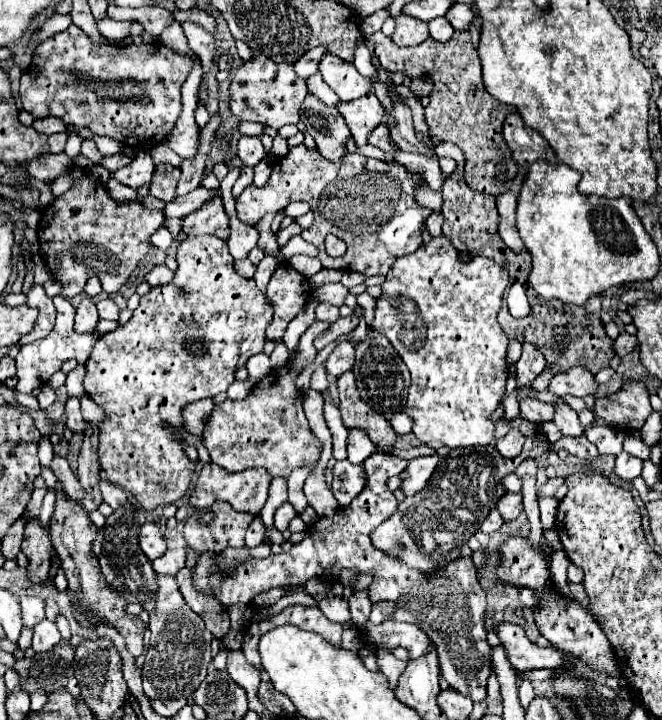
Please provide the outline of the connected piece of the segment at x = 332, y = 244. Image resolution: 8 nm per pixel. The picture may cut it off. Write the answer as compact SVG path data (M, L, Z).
M329 234L327 236L327 252L331 254L331 256L341 256L343 252L345 252L345 242L343 240L339 240L339 238L335 238L333 234Z

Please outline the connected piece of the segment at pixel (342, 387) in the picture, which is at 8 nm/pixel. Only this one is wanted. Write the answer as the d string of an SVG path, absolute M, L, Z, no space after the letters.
M345 372L343 376L339 376L337 386L339 386L339 410L341 410L343 426L349 430L353 428L365 430L369 438L375 442L377 450L391 452L395 448L397 434L395 430L391 430L391 424L383 414L371 410L371 406L363 402L357 390L355 374Z

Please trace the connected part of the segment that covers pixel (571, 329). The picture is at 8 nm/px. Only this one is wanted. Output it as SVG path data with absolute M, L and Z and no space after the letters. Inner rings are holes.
M529 294L531 300L531 314L525 318L513 318L507 310L507 306L501 308L497 320L507 338L517 336L521 342L533 342L539 346L539 350L545 354L547 368L545 372L533 382L535 392L547 390L551 378L571 366L585 366L589 370L601 370L607 368L611 358L615 356L613 340L605 334L603 322L599 318L601 310L601 298L591 298L587 306L567 306L563 302L547 302L539 298L537 294Z

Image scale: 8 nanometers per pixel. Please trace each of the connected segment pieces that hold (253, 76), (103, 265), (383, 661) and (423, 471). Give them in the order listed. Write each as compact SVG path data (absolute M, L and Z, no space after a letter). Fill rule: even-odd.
M255 54L253 62L243 64L231 80L231 110L241 120L241 112L249 122L261 122L275 130L301 120L301 104L307 96L307 82L299 78L291 64L277 64L267 56Z
M73 168L71 172L77 180L73 184L71 190L67 190L65 194L57 196L57 200L53 200L47 208L45 208L45 216L41 216L39 222L39 252L45 254L45 262L49 266L49 270L53 272L55 280L61 282L63 290L61 296L63 298L75 298L83 292L83 286L87 284L87 280L91 276L97 276L103 290L107 294L115 294L121 290L121 286L129 280L129 276L135 272L135 268L139 266L141 260L145 260L145 256L149 254L151 246L151 236L163 226L165 216L159 210L149 210L137 202L119 202L113 200L105 186L93 178L89 172L83 172L79 168Z
M373 648L373 652L375 652L375 656L377 656L377 664L379 664L381 672L389 678L389 686L395 688L399 676L403 674L403 670L405 670L405 666L407 666L407 662L397 660L397 658L395 658L393 654L389 654L389 652L383 654L383 652L379 652L379 648Z
M427 456L427 458L415 458L409 460L409 466L399 474L401 478L401 490L405 496L411 498L411 494L417 494L427 486L431 480L431 474L439 466L439 456Z

